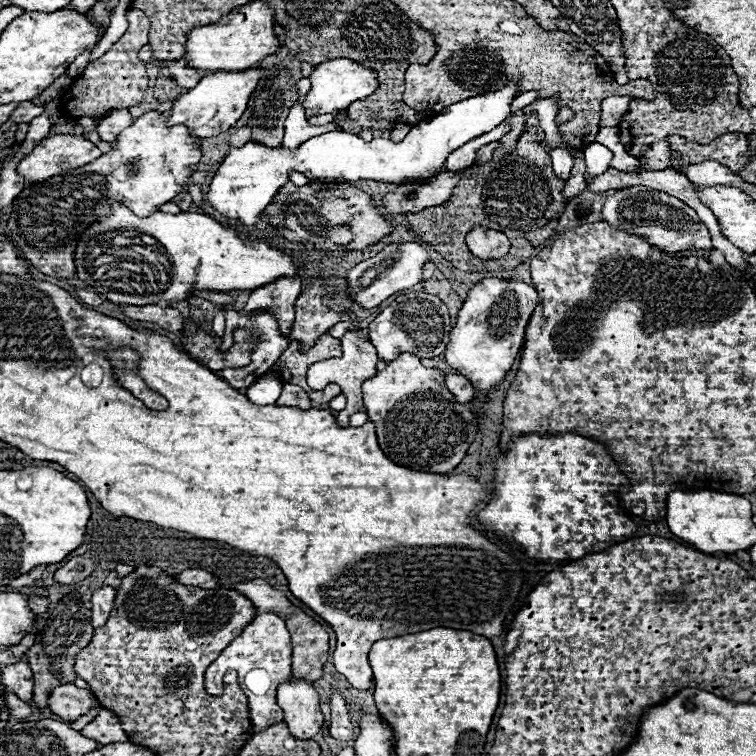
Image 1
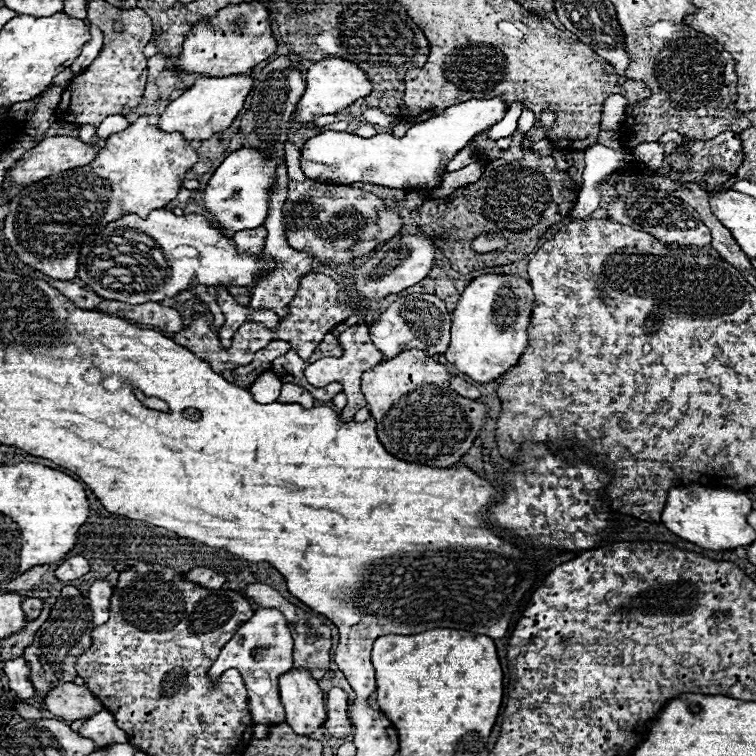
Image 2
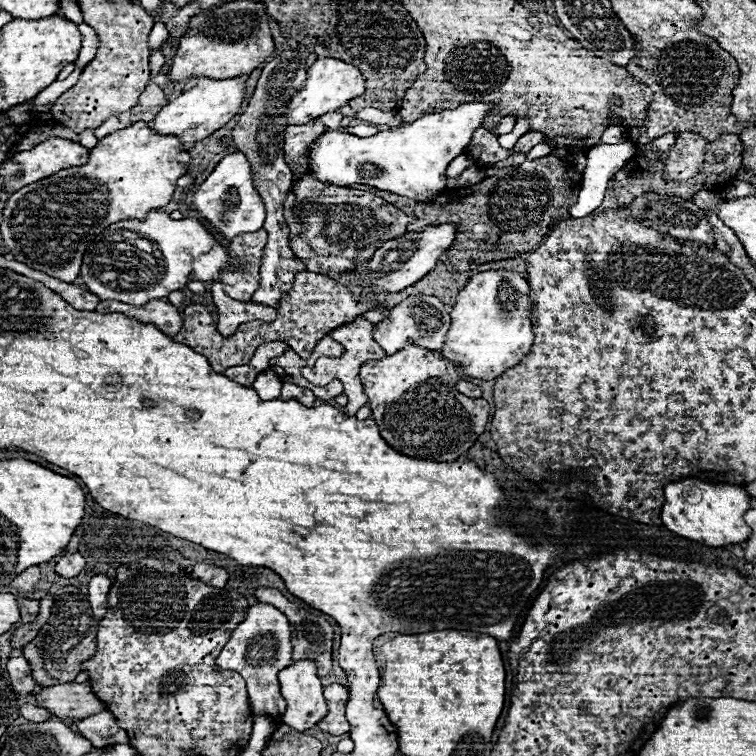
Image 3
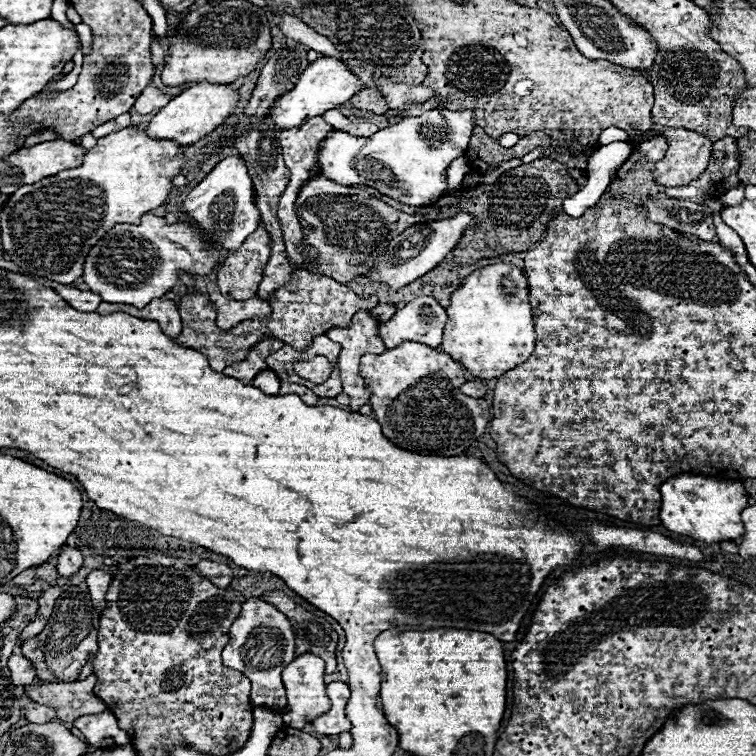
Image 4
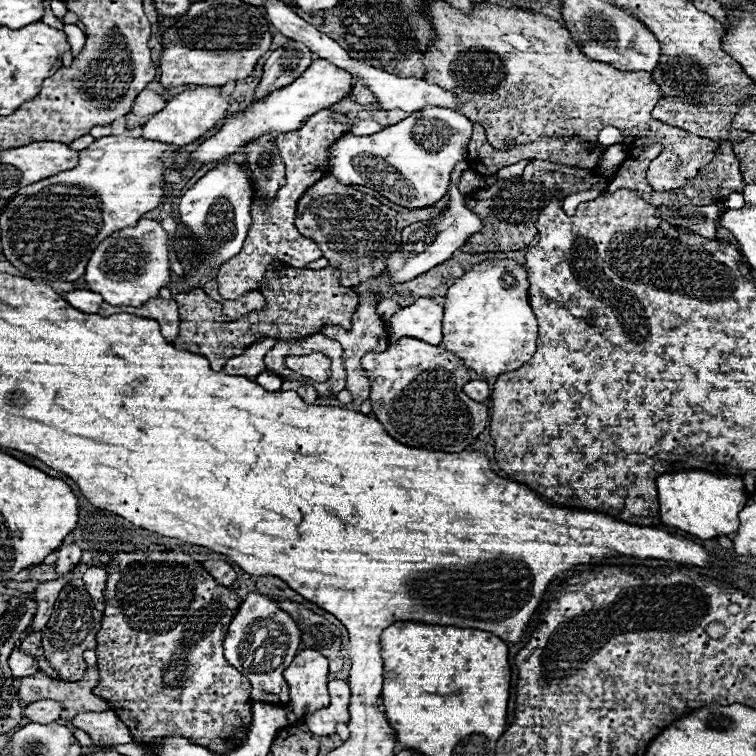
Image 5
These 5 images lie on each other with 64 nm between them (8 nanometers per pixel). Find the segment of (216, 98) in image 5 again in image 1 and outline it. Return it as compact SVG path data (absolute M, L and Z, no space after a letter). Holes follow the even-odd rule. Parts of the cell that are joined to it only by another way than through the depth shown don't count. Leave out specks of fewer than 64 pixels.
M248 68L244 72L216 72L216 74L206 74L192 90L186 94L178 96L174 102L170 116L166 120L168 126L186 126L192 136L196 138L212 138L236 124L236 120L242 116L246 102L252 94L252 90L258 86L260 80L260 70L258 68Z

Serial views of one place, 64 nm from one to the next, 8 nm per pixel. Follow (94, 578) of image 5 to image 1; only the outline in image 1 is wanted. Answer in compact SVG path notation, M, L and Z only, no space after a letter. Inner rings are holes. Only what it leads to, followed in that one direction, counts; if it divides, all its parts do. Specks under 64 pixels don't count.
M102 586L98 590L94 590L92 594L92 624L94 628L100 628L104 626L104 622L108 620L108 614L114 606L114 596L116 596L116 590L112 586Z

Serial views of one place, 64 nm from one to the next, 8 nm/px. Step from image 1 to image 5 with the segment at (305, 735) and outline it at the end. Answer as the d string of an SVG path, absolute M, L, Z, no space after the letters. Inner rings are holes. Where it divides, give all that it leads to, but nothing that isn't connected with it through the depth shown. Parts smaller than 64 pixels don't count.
M304 648L296 654L294 662L284 670L284 678L290 686L290 724L302 724L302 716L320 710L330 704L328 696L328 660L312 650Z

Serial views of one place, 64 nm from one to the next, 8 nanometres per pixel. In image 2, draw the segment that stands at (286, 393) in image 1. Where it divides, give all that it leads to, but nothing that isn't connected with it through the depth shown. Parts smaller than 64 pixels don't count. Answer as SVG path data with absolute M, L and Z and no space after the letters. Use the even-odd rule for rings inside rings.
M284 384L278 402L296 402L300 406L314 406L314 398L308 390L296 386L296 384Z

